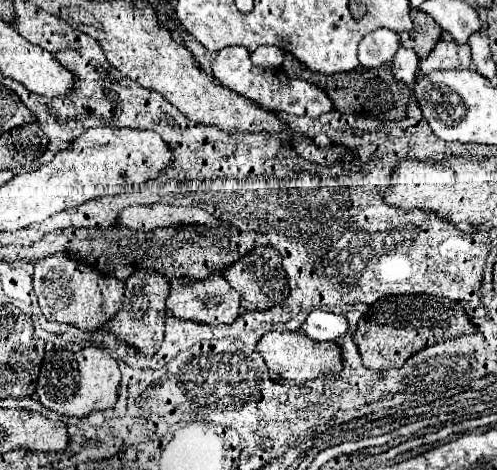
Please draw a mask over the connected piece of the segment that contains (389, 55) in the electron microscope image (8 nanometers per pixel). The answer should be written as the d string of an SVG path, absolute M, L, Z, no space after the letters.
M375 29L359 41L359 63L363 67L381 67L391 61L399 49L399 35L391 29Z

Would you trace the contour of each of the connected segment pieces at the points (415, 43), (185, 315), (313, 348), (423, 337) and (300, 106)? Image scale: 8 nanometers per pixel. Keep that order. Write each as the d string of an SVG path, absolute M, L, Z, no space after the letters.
M411 9L411 21L413 31L401 33L401 43L403 47L413 49L421 59L425 59L433 51L433 45L439 41L443 29L435 23L431 15L425 15L419 9Z
M213 275L205 281L189 281L187 277L173 279L167 309L181 321L197 321L201 325L229 325L241 313L237 291L221 275Z
M269 331L257 343L257 351L263 355L263 359L269 367L269 377L273 381L285 383L285 385L303 385L321 375L341 373L341 369L343 369L341 347L337 343L329 343L329 341L317 343L311 337L305 337L301 331L297 331L297 333Z
M393 295L373 303L365 315L365 357L363 365L373 371L399 369L413 353L445 339L471 335L477 327L471 323L459 301L433 295Z
M225 47L217 53L217 57L211 63L213 69L213 77L227 89L255 101L259 107L265 107L269 111L283 111L287 115L307 115L307 117L319 117L327 111L333 109L331 99L327 97L327 93L323 89L319 89L313 83L301 81L301 79L289 79L285 73L275 71L275 69L263 69L263 67L255 67L249 51L245 51L245 47Z

